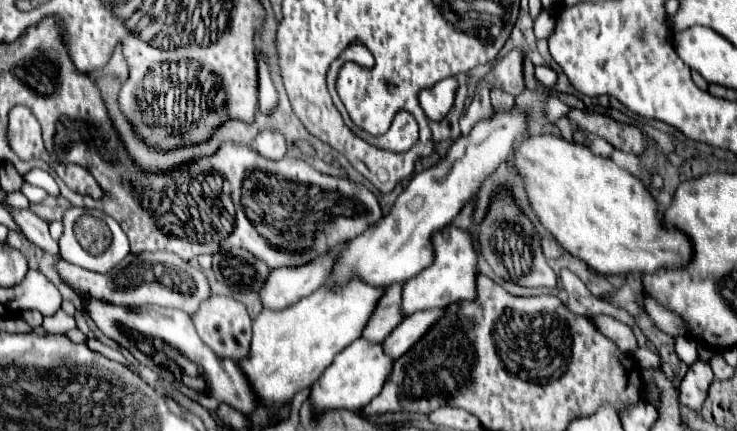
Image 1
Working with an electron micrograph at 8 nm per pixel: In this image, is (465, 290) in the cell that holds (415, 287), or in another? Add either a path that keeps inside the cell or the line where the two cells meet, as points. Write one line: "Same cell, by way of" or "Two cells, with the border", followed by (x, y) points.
Same cell, by way of (440, 285)

